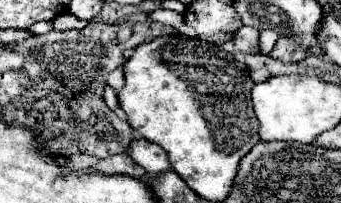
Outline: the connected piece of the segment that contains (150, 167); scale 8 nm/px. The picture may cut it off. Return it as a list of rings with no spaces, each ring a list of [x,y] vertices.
[[[134,138],[130,144],[130,156],[136,164],[140,164],[148,176],[158,176],[170,170],[170,160],[166,150],[162,150],[158,144],[144,140],[144,138]]]

